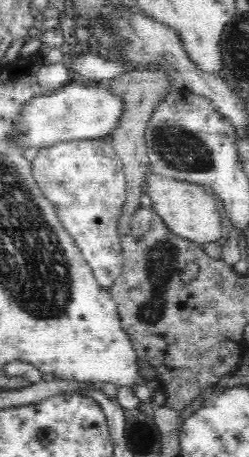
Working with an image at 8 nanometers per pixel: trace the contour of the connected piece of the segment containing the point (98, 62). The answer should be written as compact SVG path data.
M100 52L96 53L96 55L86 53L86 55L78 57L76 61L72 61L72 67L80 75L88 77L88 81L111 80L113 77L123 75L128 69L124 62L107 59L104 55L100 55Z

